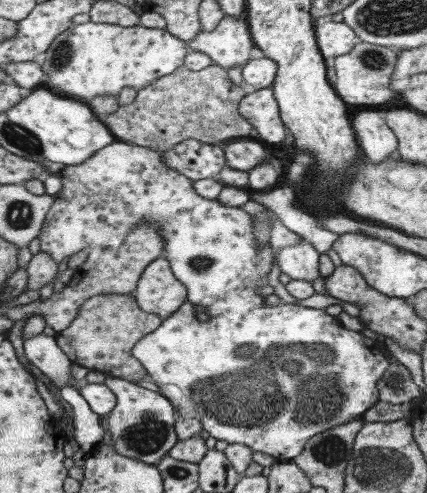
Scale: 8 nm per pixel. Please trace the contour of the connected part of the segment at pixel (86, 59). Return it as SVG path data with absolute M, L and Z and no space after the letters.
M110 23L72 25L45 52L41 67L49 75L49 89L89 103L99 95L119 96L125 87L140 90L185 65L189 43L167 29Z

